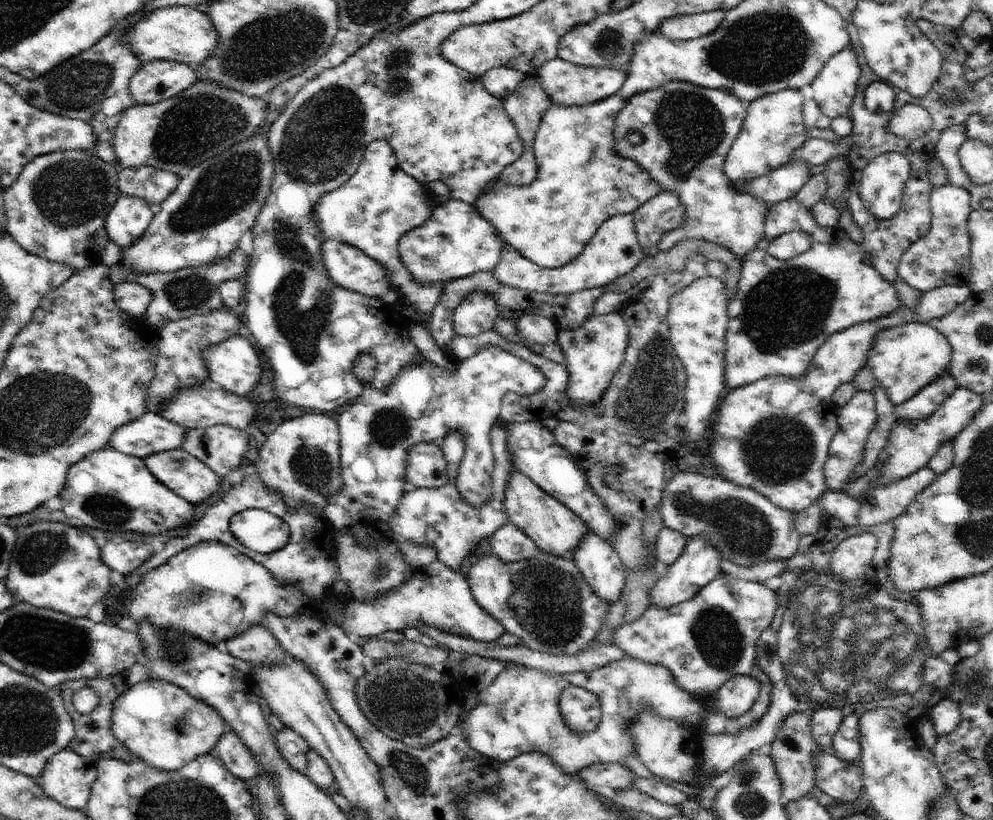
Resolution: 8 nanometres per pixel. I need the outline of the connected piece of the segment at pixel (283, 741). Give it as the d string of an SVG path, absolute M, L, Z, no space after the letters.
M284 726L283 729L275 732L274 742L282 758L294 768L304 772L308 762L308 743L300 734Z

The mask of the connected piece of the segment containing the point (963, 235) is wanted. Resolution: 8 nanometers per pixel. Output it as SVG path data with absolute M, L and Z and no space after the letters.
M952 183L934 187L930 192L930 210L930 230L902 254L897 276L923 293L950 285L967 286L972 266L971 236L968 234L968 218L973 211L971 194Z

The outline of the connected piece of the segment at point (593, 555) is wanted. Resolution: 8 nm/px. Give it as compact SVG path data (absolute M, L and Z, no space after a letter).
M590 530L576 546L572 559L592 592L600 596L608 608L618 602L628 571L611 543Z

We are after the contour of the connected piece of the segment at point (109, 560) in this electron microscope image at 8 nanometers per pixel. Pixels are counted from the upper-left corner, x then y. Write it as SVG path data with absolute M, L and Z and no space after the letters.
M108 540L100 549L104 564L116 572L126 576L134 570L138 570L152 554L154 550L150 543L124 541L112 542Z

